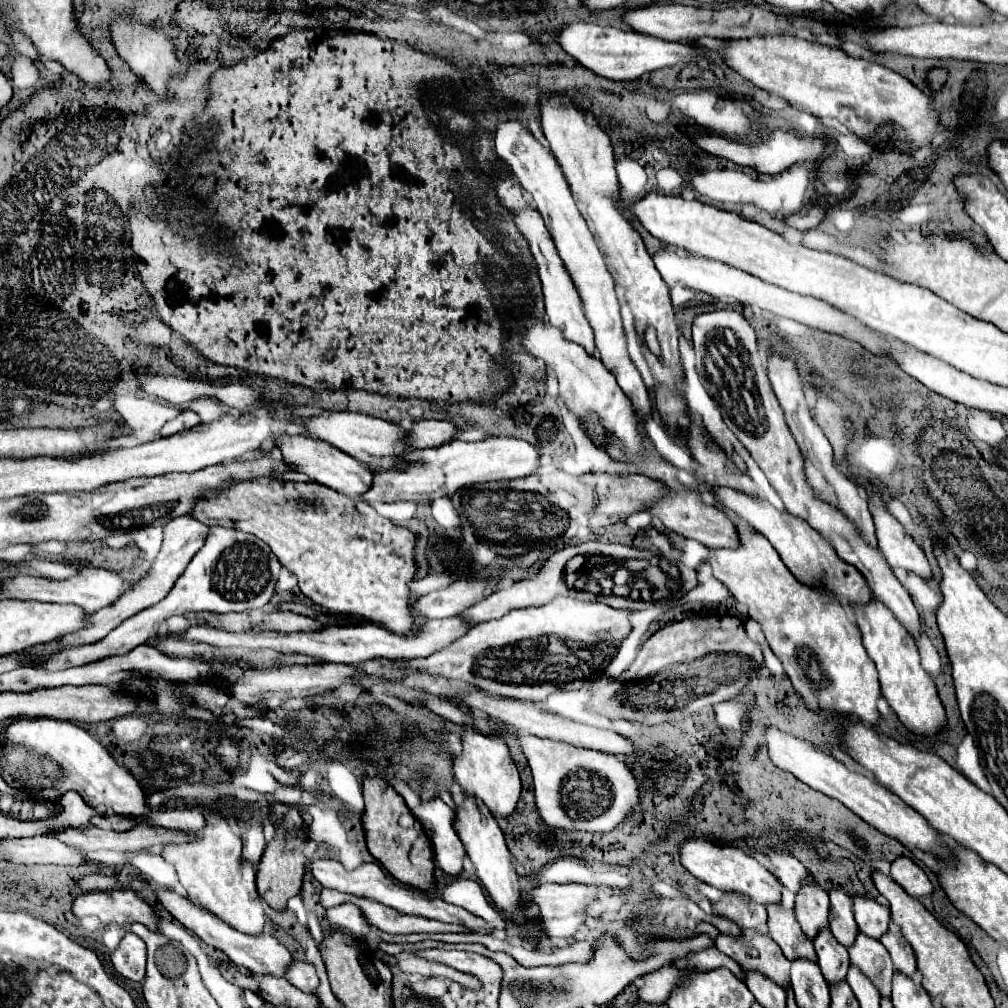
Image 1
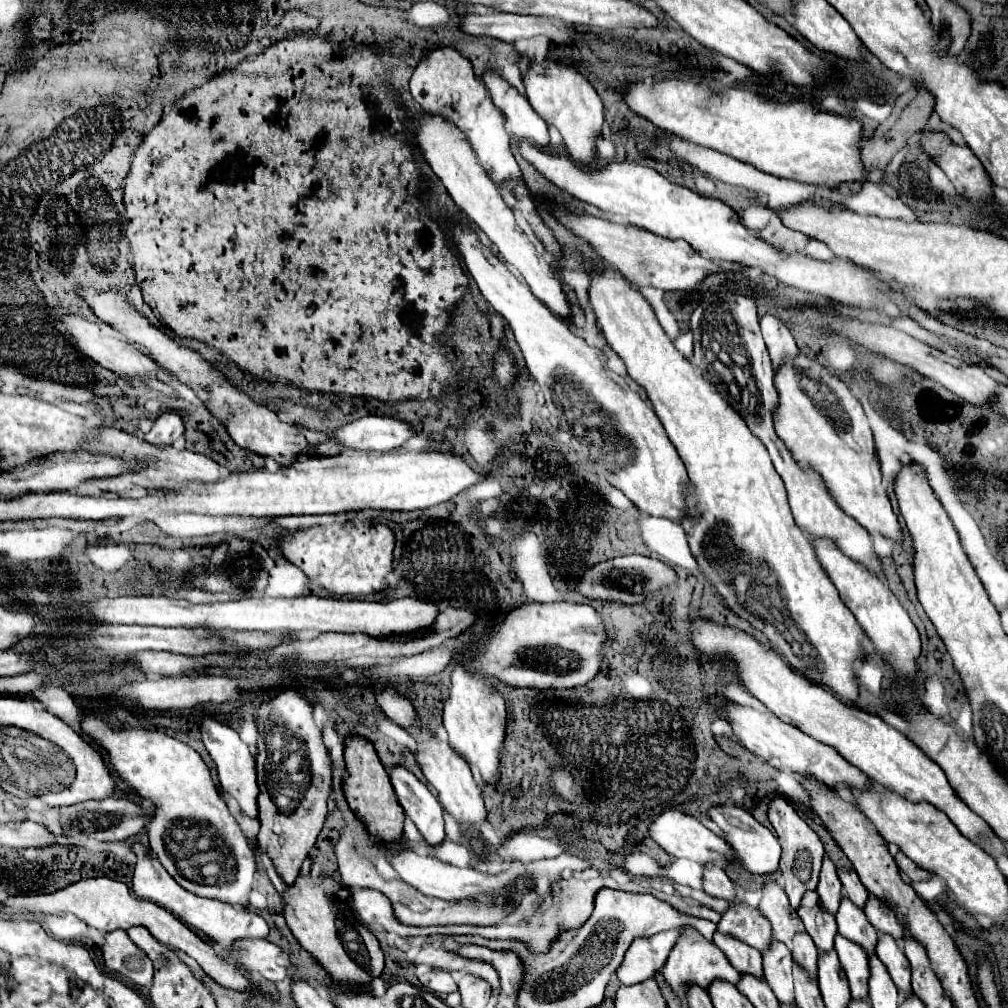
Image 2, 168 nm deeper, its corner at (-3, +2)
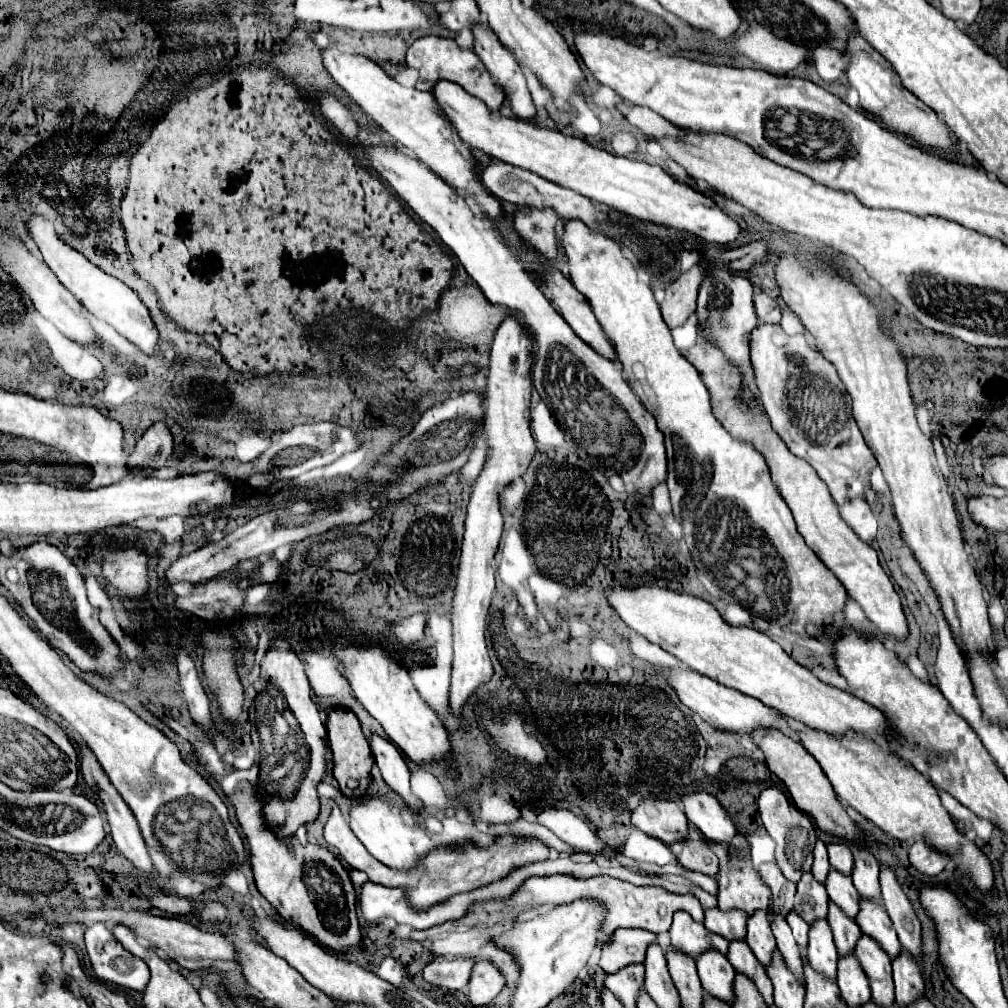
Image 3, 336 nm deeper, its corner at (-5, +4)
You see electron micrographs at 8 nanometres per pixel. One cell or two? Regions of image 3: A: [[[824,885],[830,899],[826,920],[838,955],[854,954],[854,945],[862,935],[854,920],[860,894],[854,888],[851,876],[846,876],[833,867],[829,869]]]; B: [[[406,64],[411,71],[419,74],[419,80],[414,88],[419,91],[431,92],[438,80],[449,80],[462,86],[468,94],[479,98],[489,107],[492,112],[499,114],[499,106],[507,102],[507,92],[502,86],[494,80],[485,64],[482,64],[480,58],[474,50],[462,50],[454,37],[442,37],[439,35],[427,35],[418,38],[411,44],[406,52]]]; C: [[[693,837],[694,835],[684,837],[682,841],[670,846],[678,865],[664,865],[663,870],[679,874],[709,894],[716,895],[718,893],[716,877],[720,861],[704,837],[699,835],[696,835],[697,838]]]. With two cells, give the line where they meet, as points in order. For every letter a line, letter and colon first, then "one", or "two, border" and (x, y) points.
A: two, border (830, 898), (846, 915), (853, 919)
B: one
C: two, border (678, 865), (702, 871), (715, 879)

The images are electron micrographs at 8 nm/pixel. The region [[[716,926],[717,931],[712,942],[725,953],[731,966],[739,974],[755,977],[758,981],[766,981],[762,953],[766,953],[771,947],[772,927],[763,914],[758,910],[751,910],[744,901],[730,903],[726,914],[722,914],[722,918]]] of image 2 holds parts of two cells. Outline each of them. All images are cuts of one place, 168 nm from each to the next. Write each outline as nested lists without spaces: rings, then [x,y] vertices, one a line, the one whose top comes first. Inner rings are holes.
[[[744,901],[730,903],[716,926],[724,937],[744,942],[759,953],[766,953],[771,947],[771,923],[758,910],[751,910]]]
[[[719,931],[715,932],[712,942],[725,953],[727,961],[739,974],[755,977],[758,981],[766,981],[762,953],[744,945],[744,942],[724,937]]]

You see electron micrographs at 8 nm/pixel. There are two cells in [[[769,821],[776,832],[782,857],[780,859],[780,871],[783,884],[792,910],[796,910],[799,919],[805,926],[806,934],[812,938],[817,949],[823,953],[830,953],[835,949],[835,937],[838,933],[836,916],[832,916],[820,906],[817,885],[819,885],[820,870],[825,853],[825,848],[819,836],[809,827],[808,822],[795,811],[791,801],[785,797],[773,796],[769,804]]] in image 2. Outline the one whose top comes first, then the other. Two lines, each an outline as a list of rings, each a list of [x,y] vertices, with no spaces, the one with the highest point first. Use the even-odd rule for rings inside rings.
[[[777,795],[773,796],[769,804],[768,817],[772,829],[776,832],[777,839],[779,839],[780,846],[782,846],[780,871],[783,877],[783,887],[792,910],[798,911],[802,907],[803,895],[806,892],[817,890],[823,858],[826,855],[825,848],[817,833],[795,811],[789,799]]]
[[[816,891],[803,895],[802,907],[797,914],[805,926],[806,934],[812,938],[817,949],[823,953],[834,951],[838,933],[836,916],[832,916],[820,906]]]

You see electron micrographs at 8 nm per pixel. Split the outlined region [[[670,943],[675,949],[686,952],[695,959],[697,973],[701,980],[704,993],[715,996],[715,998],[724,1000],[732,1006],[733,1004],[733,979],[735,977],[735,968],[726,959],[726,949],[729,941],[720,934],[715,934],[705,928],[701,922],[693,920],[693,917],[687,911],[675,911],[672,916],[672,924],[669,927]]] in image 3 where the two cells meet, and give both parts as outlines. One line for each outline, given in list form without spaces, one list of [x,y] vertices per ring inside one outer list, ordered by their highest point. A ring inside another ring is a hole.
[[[675,911],[668,932],[671,935],[671,945],[694,959],[709,948],[715,948],[721,954],[726,955],[730,941],[720,934],[707,930],[703,923],[693,920],[687,911]]]
[[[709,948],[696,956],[695,963],[704,993],[724,1000],[732,1006],[733,979],[736,971],[726,959],[726,955],[715,948]]]

